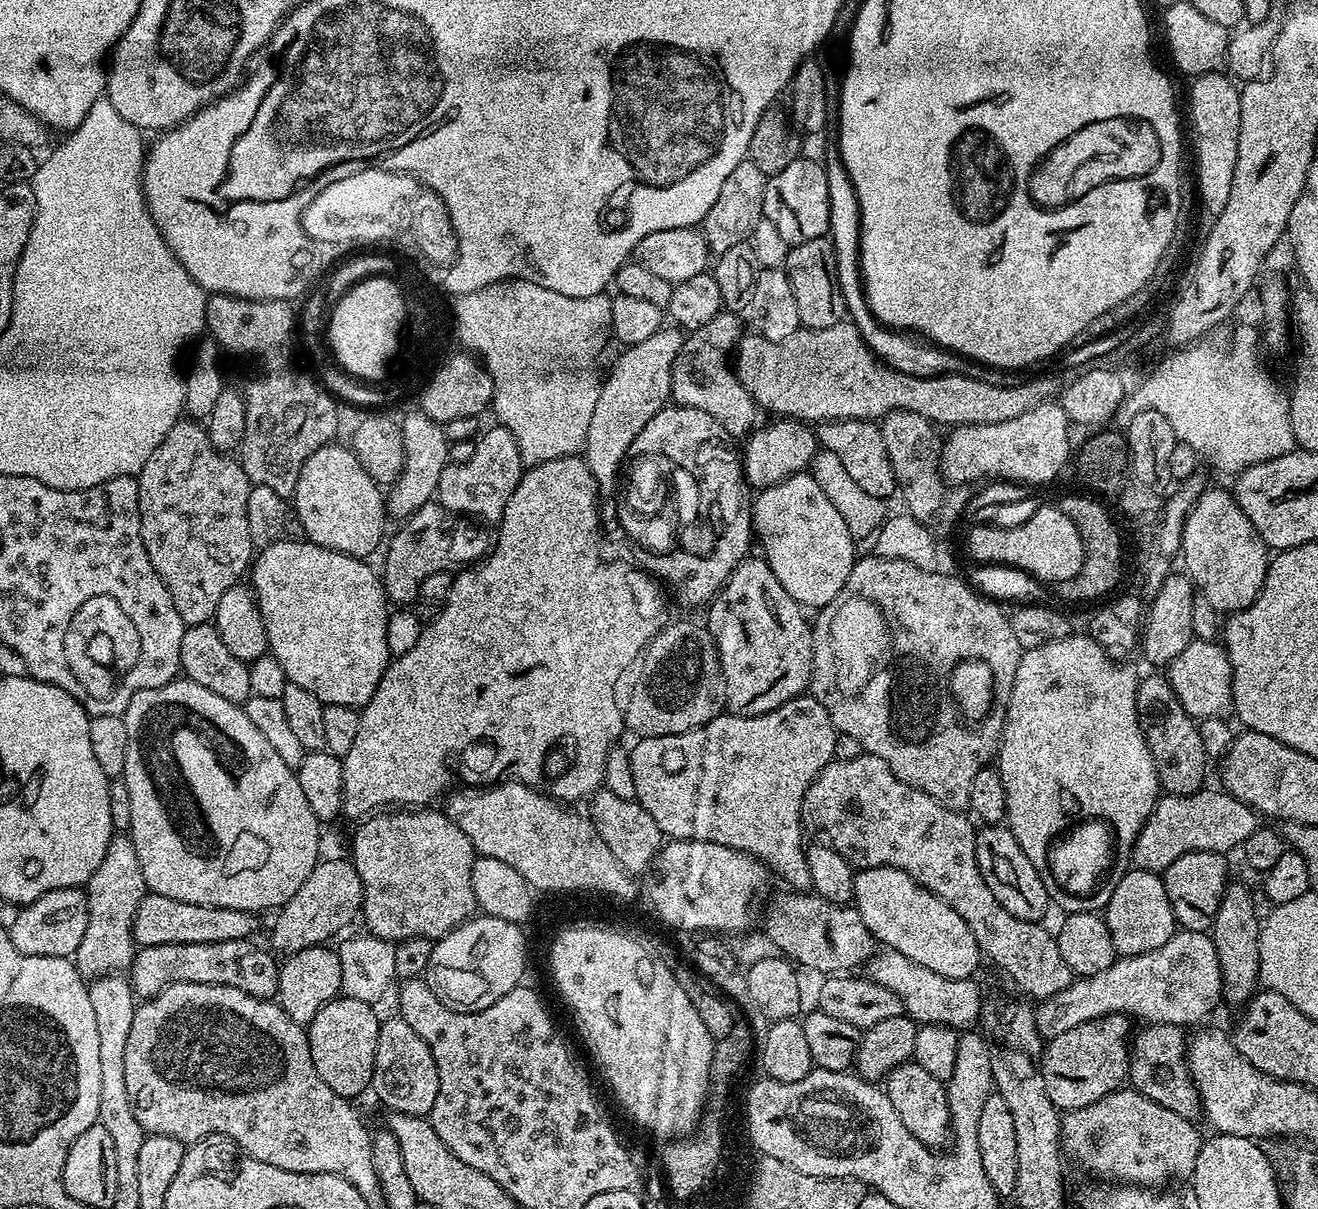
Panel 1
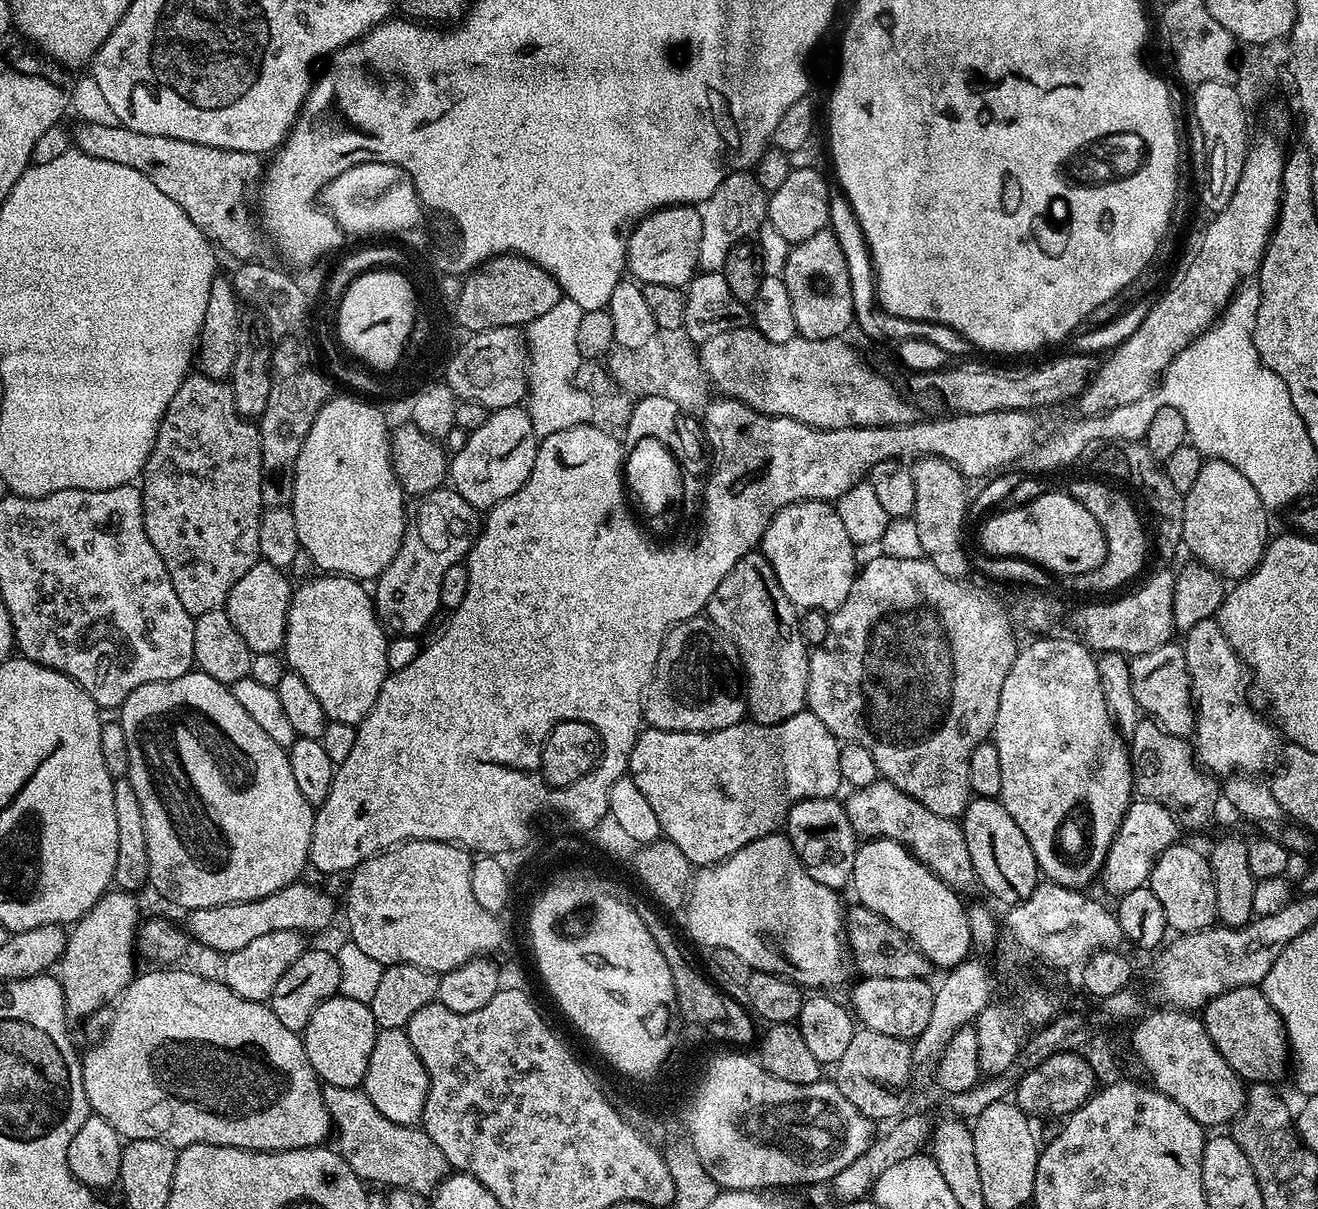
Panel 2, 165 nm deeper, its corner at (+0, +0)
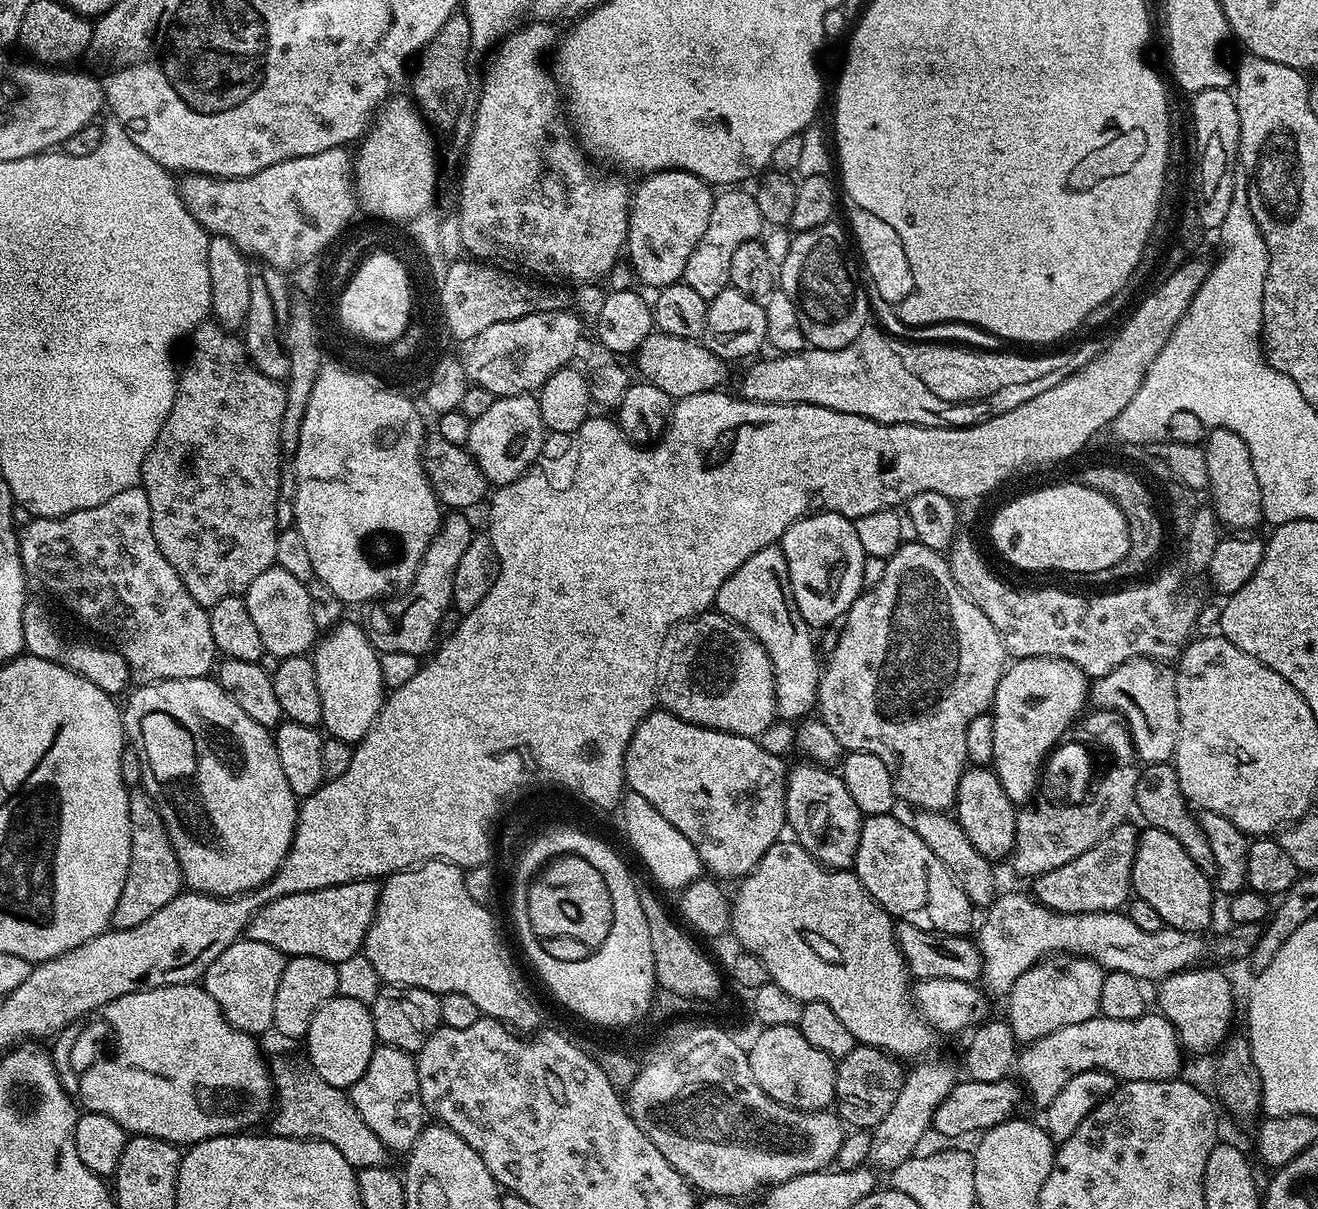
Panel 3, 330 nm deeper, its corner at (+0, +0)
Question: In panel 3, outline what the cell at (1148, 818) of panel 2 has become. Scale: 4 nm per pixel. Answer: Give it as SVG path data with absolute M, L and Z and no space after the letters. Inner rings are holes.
M1125 822L1106 838L1099 840L1086 854L1078 854L1066 866L1058 866L1058 870L1044 872L1031 881L1031 895L1042 906L1055 912L1066 914L1082 914L1083 912L1115 912L1129 903L1132 892L1132 866L1136 853L1138 828L1132 822Z

